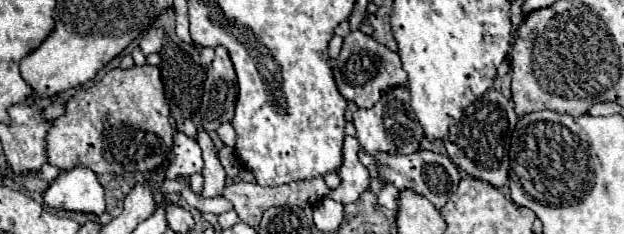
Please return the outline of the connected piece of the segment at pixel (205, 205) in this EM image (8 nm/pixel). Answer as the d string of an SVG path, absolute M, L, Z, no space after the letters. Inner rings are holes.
M188 188L182 190L182 198L184 198L192 208L196 208L196 210L200 210L200 212L222 214L222 212L228 212L228 210L234 208L232 202L226 200L226 198L208 198L208 200L204 200L204 198L196 196L196 194L194 194L192 190L188 190Z

